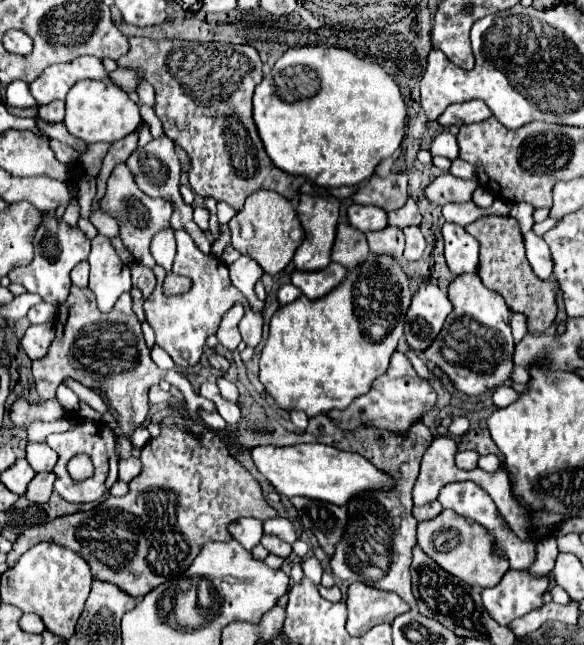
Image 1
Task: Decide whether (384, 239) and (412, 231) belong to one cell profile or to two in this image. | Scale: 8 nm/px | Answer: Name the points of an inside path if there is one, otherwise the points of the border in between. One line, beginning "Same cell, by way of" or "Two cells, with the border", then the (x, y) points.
Two cells, with the border (402, 229), (406, 240), (403, 258)

